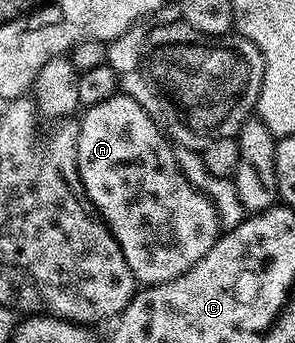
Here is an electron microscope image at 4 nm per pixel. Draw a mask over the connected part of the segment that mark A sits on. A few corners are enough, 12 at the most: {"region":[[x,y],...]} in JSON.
{"region":[[115,94],[77,121],[84,190],[142,286],[218,241],[167,133]]}

